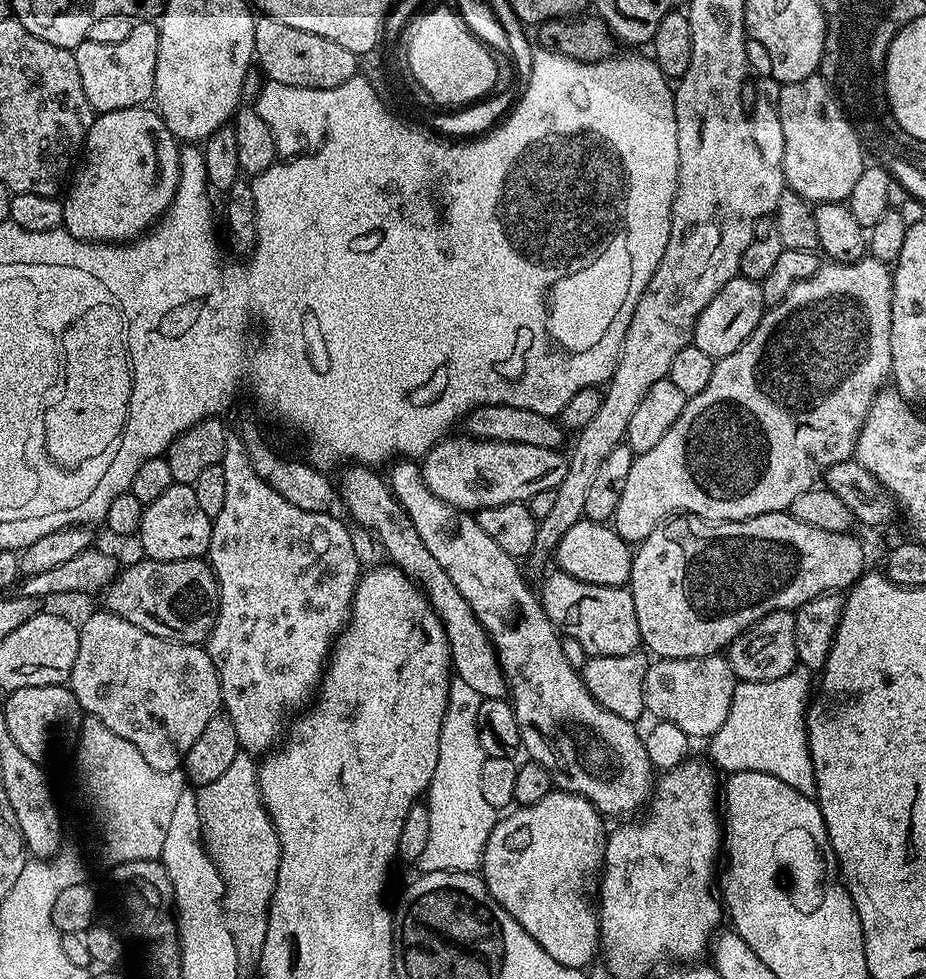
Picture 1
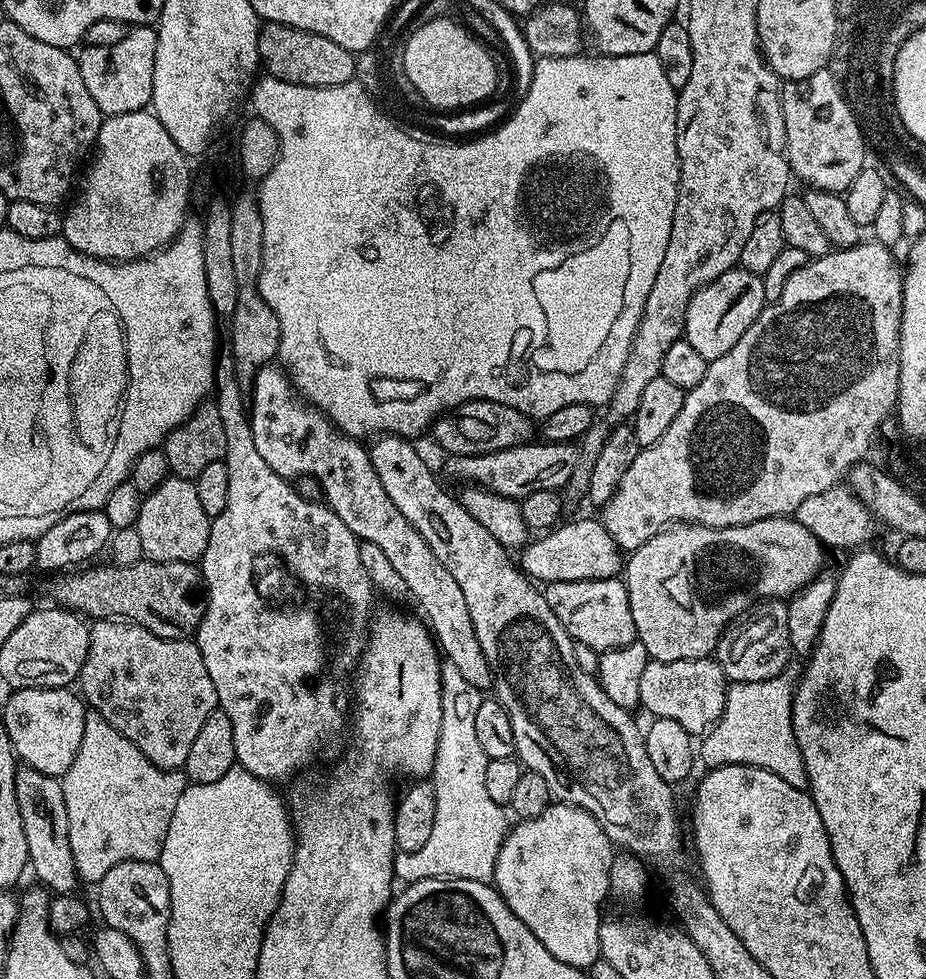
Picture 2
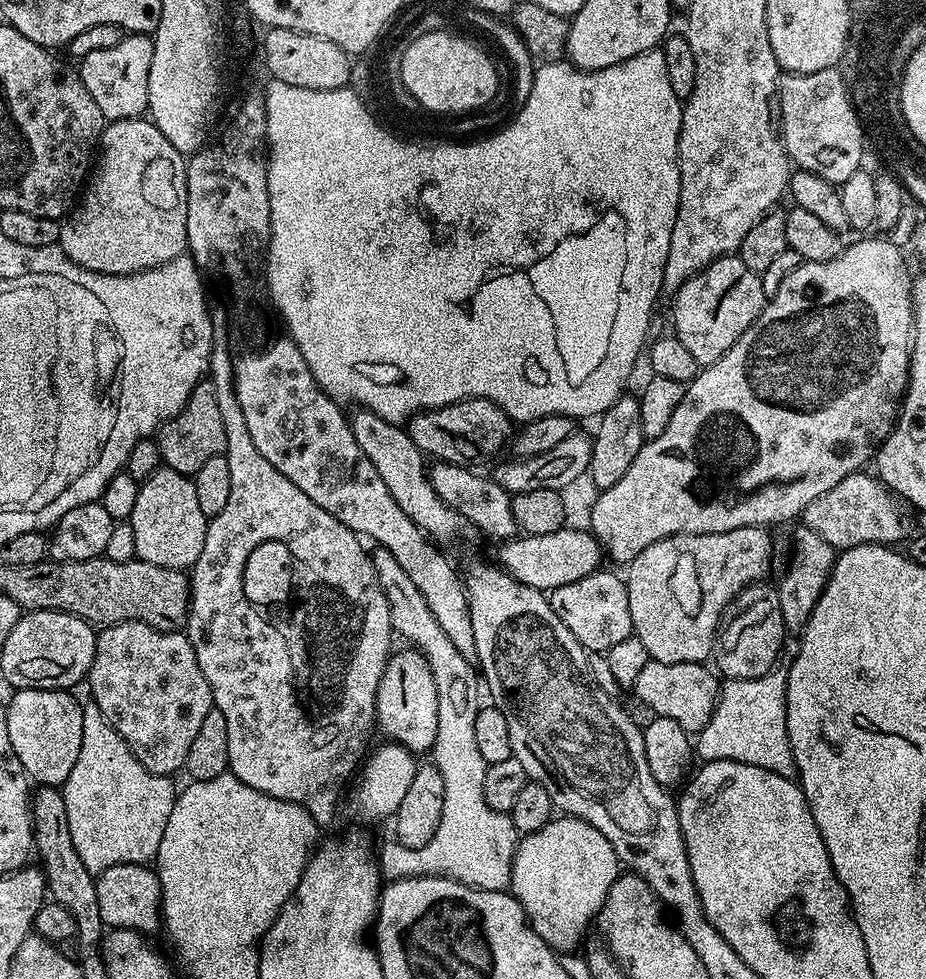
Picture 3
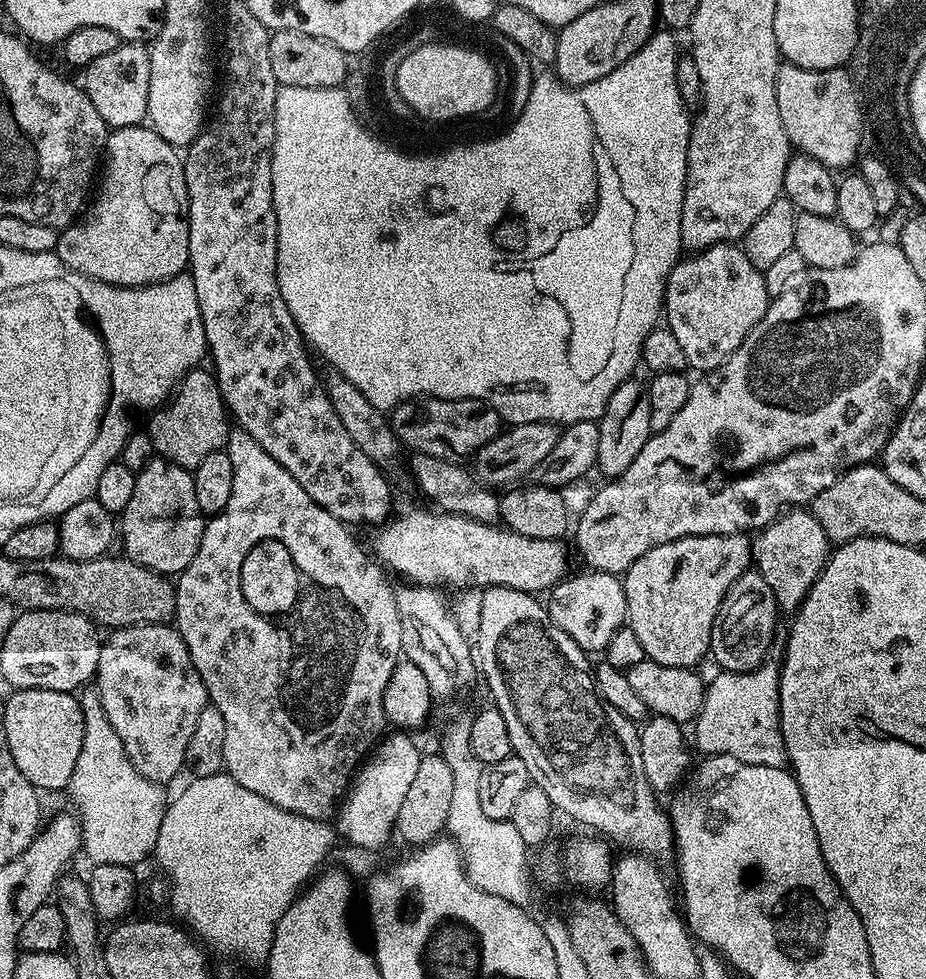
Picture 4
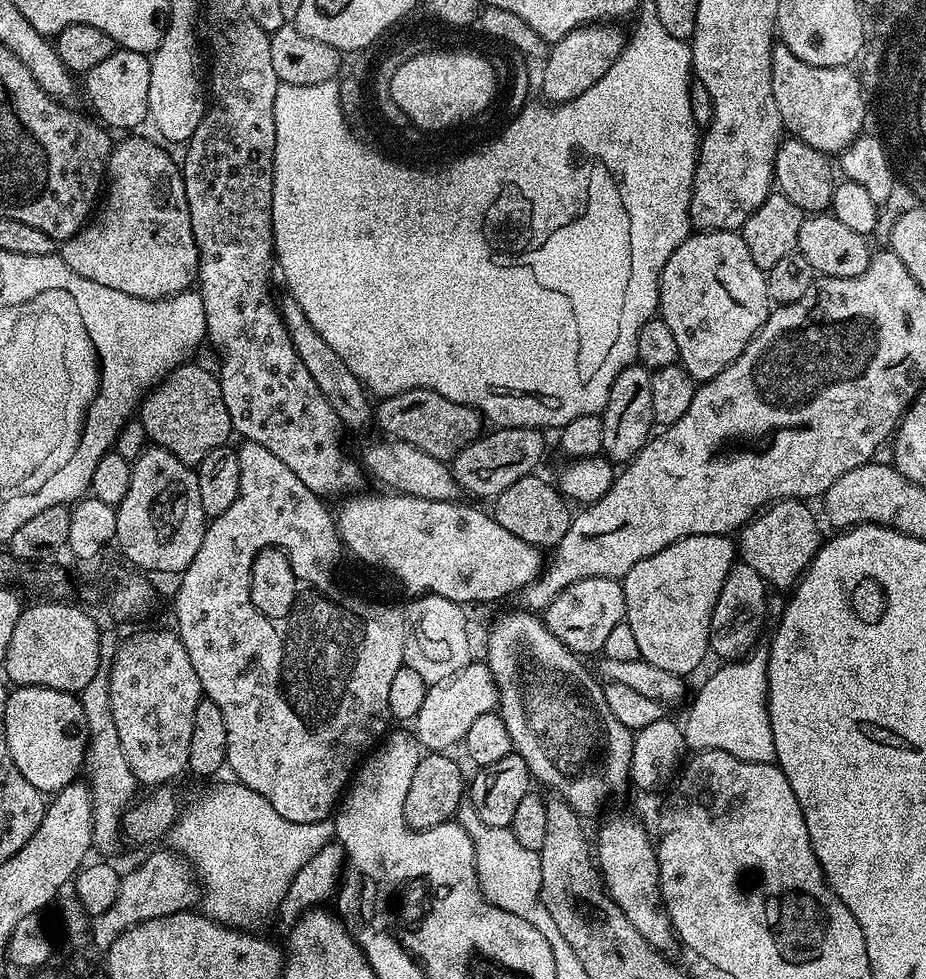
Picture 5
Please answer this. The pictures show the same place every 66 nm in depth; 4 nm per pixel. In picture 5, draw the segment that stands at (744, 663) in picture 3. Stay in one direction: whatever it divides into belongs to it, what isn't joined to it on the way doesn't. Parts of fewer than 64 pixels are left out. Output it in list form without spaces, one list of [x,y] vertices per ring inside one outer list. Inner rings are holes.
[[[743,562],[733,564],[726,582],[722,582],[722,590],[710,618],[708,646],[711,655],[721,656],[721,661],[731,662],[751,652],[752,647],[761,639],[760,627],[768,612],[769,595],[769,589],[754,566]]]

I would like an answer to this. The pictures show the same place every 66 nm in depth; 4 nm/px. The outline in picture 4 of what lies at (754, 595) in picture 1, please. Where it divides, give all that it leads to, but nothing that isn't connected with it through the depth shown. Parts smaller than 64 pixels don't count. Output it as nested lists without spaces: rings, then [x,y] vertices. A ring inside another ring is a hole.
[[[744,534],[683,536],[646,550],[623,573],[627,627],[638,634],[647,659],[671,668],[695,669],[712,646],[712,627],[725,594],[752,564],[752,540]]]

